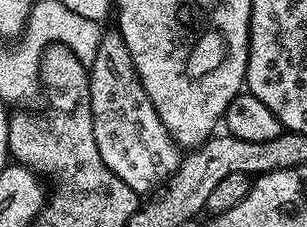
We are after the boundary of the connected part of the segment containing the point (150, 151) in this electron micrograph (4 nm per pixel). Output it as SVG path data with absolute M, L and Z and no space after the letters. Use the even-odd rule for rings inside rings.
M118 33L104 34L99 42L97 57L89 64L91 73L91 104L93 105L93 137L97 137L97 149L101 149L101 161L129 189L140 193L154 193L163 186L179 168L181 160L180 144L165 129L145 85L141 85L139 75L129 57L129 49L123 36Z

